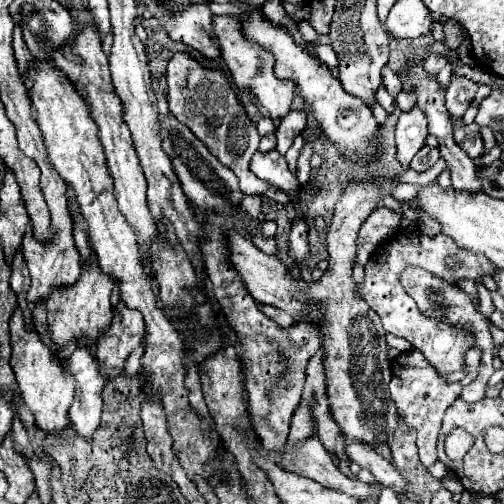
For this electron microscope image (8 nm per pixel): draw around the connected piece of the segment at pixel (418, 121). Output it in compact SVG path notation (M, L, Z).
M420 108L400 114L396 126L396 150L398 150L398 160L404 168L408 168L412 156L424 146L426 136L428 136L426 116L420 112Z

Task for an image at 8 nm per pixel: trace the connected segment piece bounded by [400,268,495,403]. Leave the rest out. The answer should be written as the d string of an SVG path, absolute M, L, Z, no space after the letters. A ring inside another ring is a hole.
M404 268L404 274L400 274L400 282L406 290L406 294L410 294L414 298L414 302L418 304L420 312L424 312L426 318L432 320L444 320L448 324L456 324L456 328L464 328L464 324L468 324L468 328L472 328L472 336L476 336L476 344L472 344L474 348L478 348L482 352L482 360L480 360L479 379L482 381L473 381L469 385L463 387L460 398L466 402L473 403L485 398L486 387L490 376L494 373L492 368L492 354L494 354L494 344L492 344L492 334L490 334L490 320L484 318L480 314L478 308L478 298L470 296L468 292L460 290L454 284L448 284L446 280L438 280L438 276L432 276L432 272L424 270L424 268Z

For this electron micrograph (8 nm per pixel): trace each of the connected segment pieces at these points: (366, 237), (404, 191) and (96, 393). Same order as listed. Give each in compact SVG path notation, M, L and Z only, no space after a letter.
M378 208L376 212L372 212L372 216L368 216L368 220L360 228L360 236L356 240L358 250L356 250L354 262L360 266L366 266L372 252L376 252L376 248L384 244L384 240L388 240L388 236L392 236L398 230L400 220L402 216L394 214L388 208Z
M400 183L396 186L392 192L392 196L396 200L406 199L411 201L417 194L422 190L423 186L418 186L408 184L408 183Z
M86 338L78 340L78 346L70 356L70 370L76 378L76 394L70 408L70 420L76 432L88 440L100 424L102 388L106 380L100 376L100 368L96 368L96 356L92 356L92 348L88 346Z

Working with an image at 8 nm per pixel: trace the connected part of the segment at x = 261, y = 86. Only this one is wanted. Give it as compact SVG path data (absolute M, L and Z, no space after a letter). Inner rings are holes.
M214 16L212 18L212 36L216 36L220 44L220 58L228 66L232 80L242 90L252 90L254 96L260 102L262 114L266 114L272 120L280 120L288 114L290 104L296 96L296 86L290 80L278 80L274 76L274 58L270 52L264 52L258 44L244 40L244 34L240 30L240 24L232 16Z

